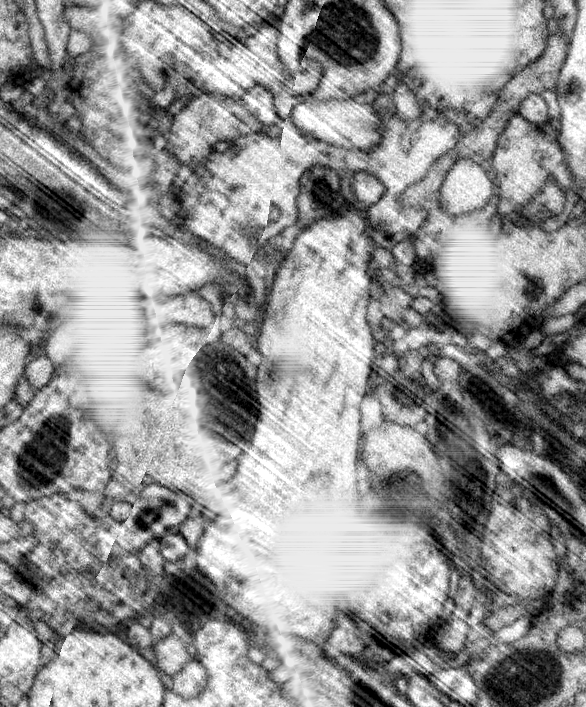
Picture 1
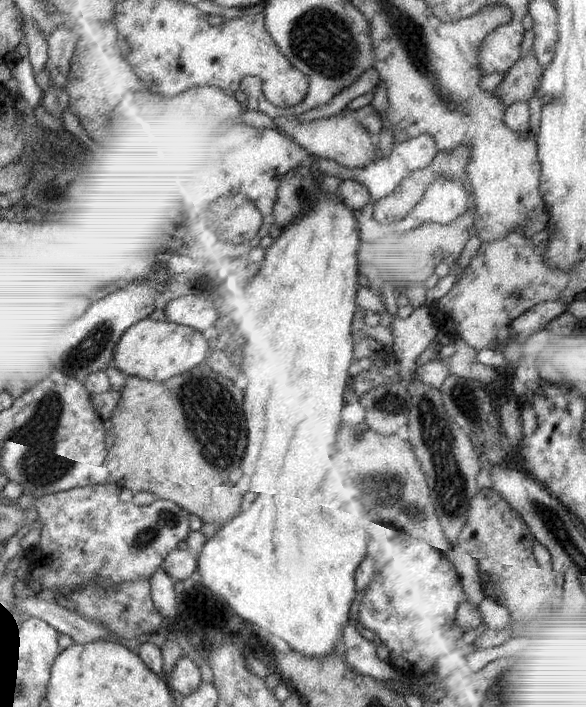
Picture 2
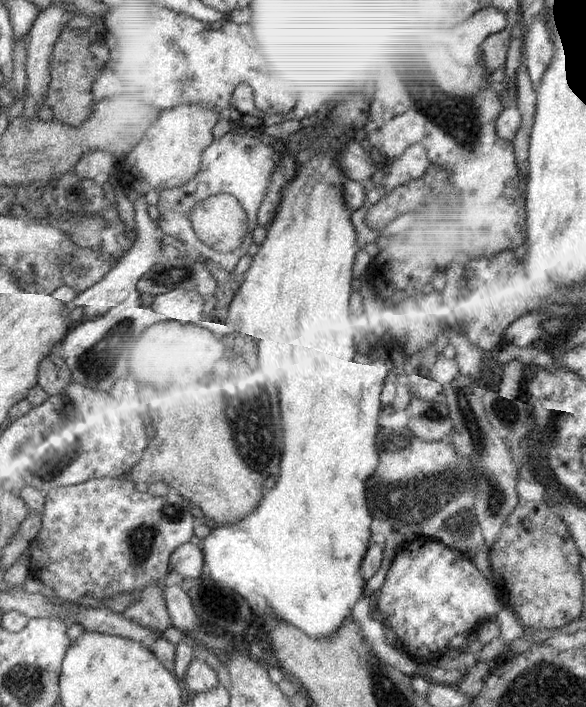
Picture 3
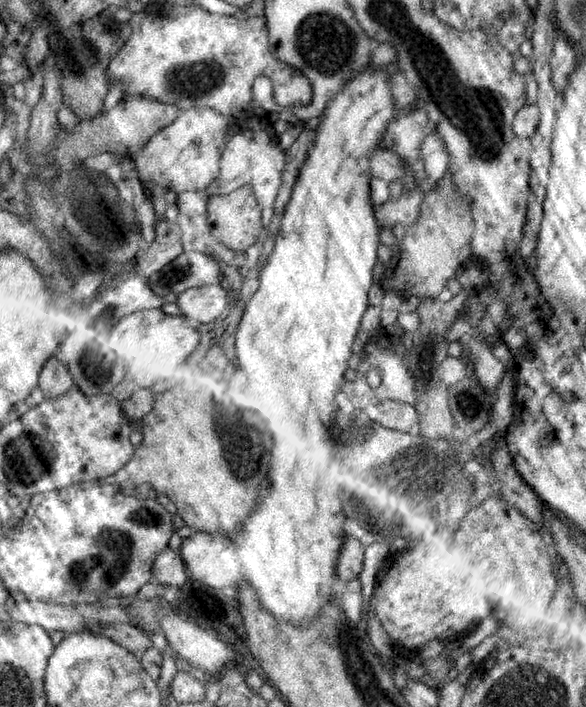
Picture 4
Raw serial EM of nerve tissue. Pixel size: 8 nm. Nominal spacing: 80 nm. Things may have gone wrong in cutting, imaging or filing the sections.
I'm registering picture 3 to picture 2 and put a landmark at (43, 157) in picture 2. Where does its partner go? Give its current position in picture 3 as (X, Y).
(26, 152)

